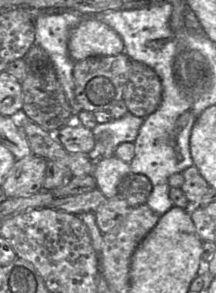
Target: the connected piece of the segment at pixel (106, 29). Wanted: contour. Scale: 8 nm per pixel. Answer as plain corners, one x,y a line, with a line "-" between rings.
85,16
72,30
68,49
71,58
82,61
95,56
114,56
124,52
121,37
97,16

